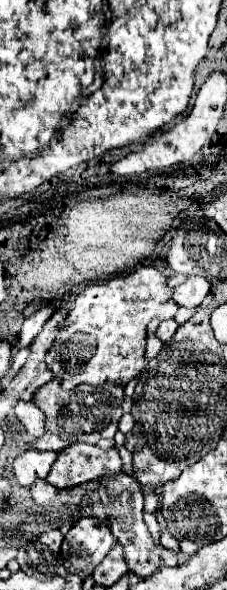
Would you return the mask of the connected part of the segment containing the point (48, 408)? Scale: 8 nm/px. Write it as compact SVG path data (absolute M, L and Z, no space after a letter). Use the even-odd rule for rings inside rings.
M57 378L47 382L33 394L33 404L43 414L47 414L47 432L57 434L63 440L89 442L89 444L95 444L103 438L113 440L117 432L117 422L123 414L121 402L123 402L123 388L119 386L111 386L111 384L107 384L107 388L77 386L73 390L63 390Z

